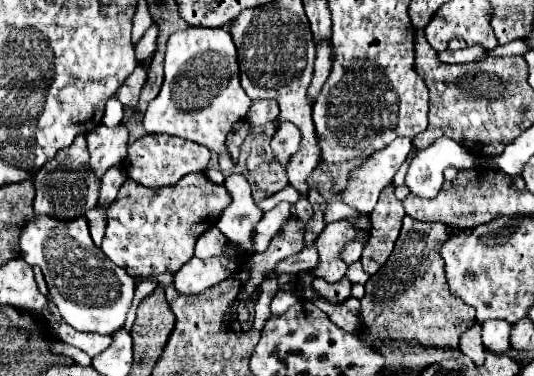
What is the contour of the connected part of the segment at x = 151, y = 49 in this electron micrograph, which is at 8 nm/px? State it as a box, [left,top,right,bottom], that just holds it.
[135,24,159,64]

